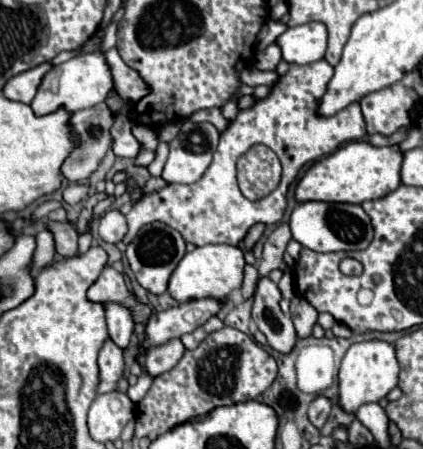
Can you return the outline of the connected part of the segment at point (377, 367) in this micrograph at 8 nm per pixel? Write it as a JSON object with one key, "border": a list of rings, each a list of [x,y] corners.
{"border":[[[363,341],[349,347],[339,367],[339,407],[345,413],[355,413],[361,405],[379,401],[397,387],[399,363],[395,359],[395,349],[385,341]]]}

